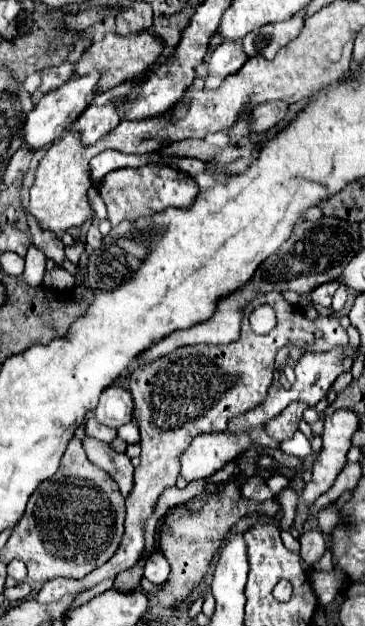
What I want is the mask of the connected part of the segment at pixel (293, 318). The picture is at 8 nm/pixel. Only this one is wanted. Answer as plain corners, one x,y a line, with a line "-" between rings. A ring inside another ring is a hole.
272,291
266,295
258,295
246,309
242,319
242,333
240,339
230,345
186,345
170,355
136,369
130,377
130,393
134,399
134,419
138,421
140,429
140,465
134,471
134,489
126,499
126,531
122,537
122,543
118,551
112,555
104,567
98,567
84,579
52,579
42,585
42,589
36,595
38,603
50,605
60,601
66,593
76,595
82,591
92,589
104,579
112,579
118,573
132,569
142,551
144,551
144,523
150,519
150,515
156,509
158,497
168,489
176,485
180,465
178,455
184,451
182,447
200,435
200,431
224,431
226,421
242,411
248,411
250,407
256,407
262,399
266,398
268,385
272,383
274,366
273,362
278,353
286,344
291,344
290,356
296,362
305,352
326,352
335,346
348,345
349,338
346,329
340,325
335,316
319,315
310,320
304,317
304,313
288,305
280,293
-
270,305
276,311
278,325
268,335
256,335
250,329
248,315
260,307
-
319,331
321,337
314,342
314,334

